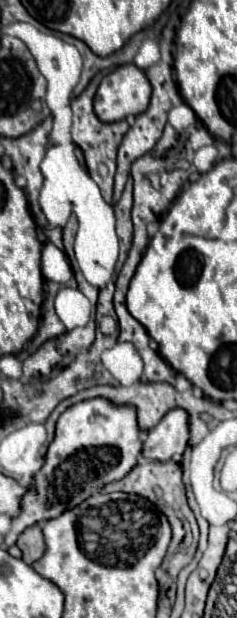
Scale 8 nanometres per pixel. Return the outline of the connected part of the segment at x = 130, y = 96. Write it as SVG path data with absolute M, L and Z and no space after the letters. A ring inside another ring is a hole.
M122 64L102 78L94 98L94 112L102 122L118 122L128 114L140 114L142 110L146 110L148 102L150 102L150 80L146 78L144 70L138 70L138 66L134 64Z

